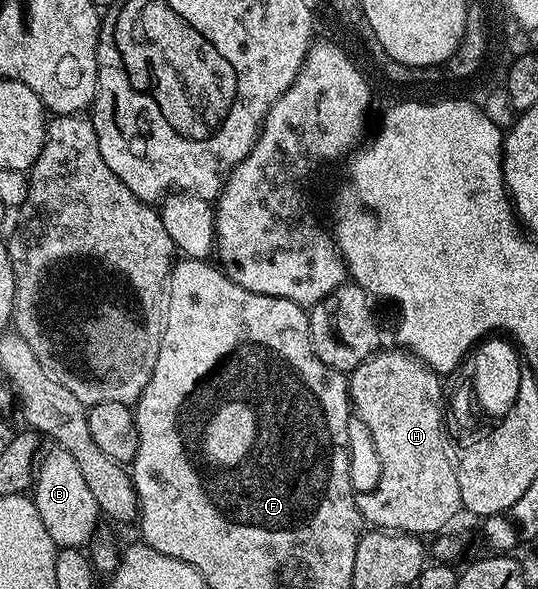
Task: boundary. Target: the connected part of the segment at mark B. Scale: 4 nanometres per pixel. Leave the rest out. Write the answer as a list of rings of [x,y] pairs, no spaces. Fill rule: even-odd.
[[[51,447],[44,457],[42,454],[33,482],[33,500],[41,515],[41,523],[45,523],[45,531],[49,531],[59,549],[86,546],[86,541],[90,542],[96,536],[95,528],[98,527],[99,521],[101,522],[97,499],[93,499],[93,494],[85,484],[85,478],[81,476],[81,471],[69,451]]]

